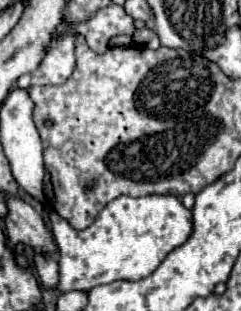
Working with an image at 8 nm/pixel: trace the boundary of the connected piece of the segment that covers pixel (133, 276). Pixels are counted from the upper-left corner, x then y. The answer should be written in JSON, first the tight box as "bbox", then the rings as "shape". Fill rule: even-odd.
{"bbox":[50,194,192,294],"shape":[[[150,194],[140,198],[114,198],[114,202],[110,202],[86,230],[74,230],[56,212],[50,212],[50,226],[58,246],[58,264],[62,262],[56,290],[64,294],[72,290],[88,292],[94,286],[116,280],[136,282],[138,278],[146,278],[146,274],[152,274],[170,250],[186,242],[192,222],[190,210],[184,208],[176,196]]]}

